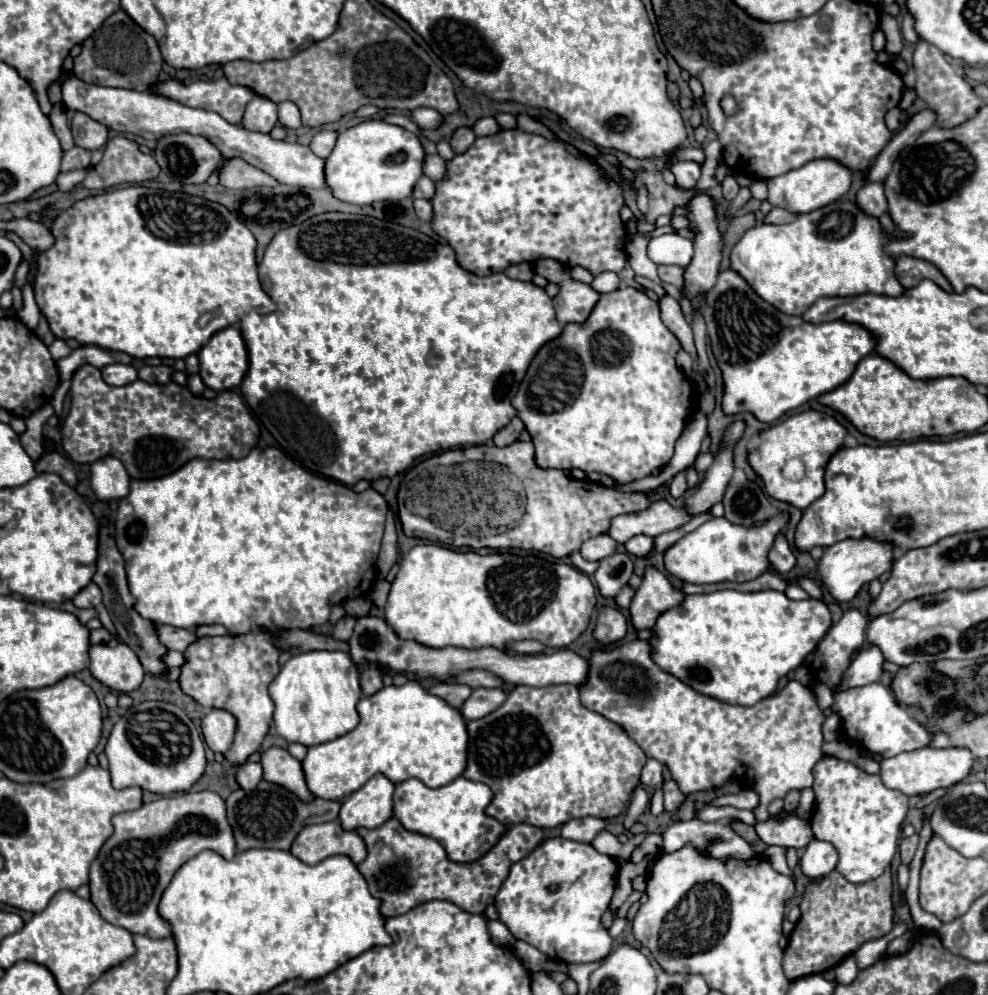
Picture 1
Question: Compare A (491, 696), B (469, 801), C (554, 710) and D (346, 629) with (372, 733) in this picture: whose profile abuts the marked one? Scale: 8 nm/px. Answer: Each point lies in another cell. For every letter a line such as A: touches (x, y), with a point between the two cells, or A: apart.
A: touches (462, 715)
B: touches (426, 784)
C: touches (467, 747)
D: apart

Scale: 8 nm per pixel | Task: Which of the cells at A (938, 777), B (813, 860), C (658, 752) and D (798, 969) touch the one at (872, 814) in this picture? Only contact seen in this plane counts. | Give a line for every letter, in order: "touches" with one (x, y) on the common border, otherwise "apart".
A: touches (893, 789)
B: touches (833, 847)
C: touches (813, 768)
D: touches (861, 882)

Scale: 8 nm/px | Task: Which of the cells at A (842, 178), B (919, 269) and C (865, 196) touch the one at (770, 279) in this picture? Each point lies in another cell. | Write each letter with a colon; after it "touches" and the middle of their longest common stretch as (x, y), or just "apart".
A: touches (822, 206)
B: touches (896, 275)
C: touches (865, 210)

